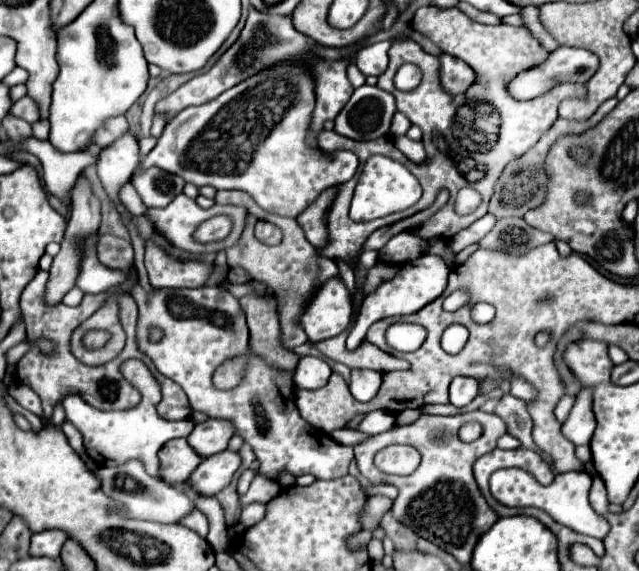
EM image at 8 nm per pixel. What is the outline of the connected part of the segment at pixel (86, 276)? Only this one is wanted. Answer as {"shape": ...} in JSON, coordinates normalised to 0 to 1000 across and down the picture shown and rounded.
{"shape":[[[139,443],[139,450],[133,450],[133,464],[127,468],[127,485],[121,489],[121,503],[133,513],[161,513],[174,503],[192,499],[199,489],[202,485],[192,475],[167,471],[152,457],[149,443]]]}

